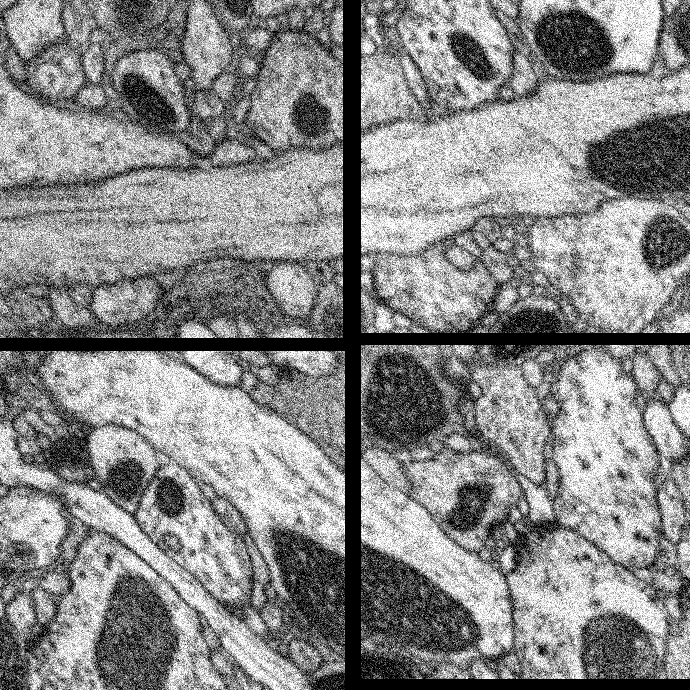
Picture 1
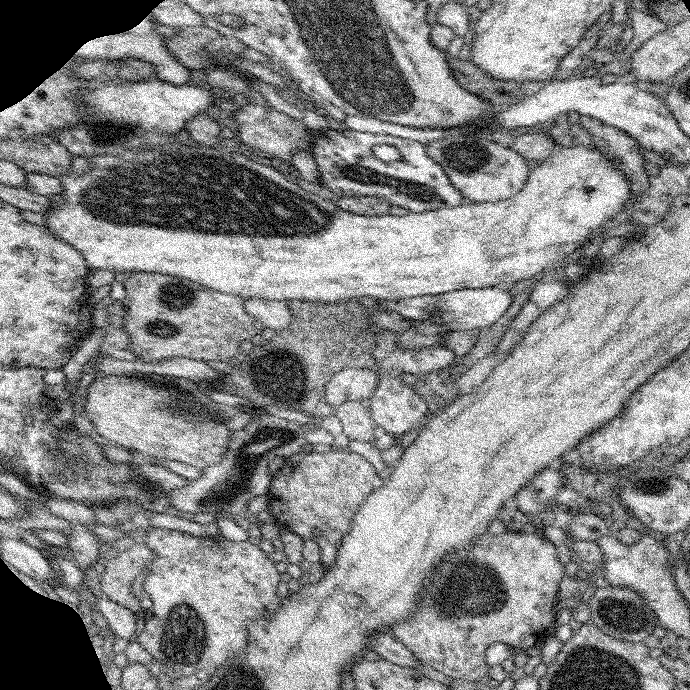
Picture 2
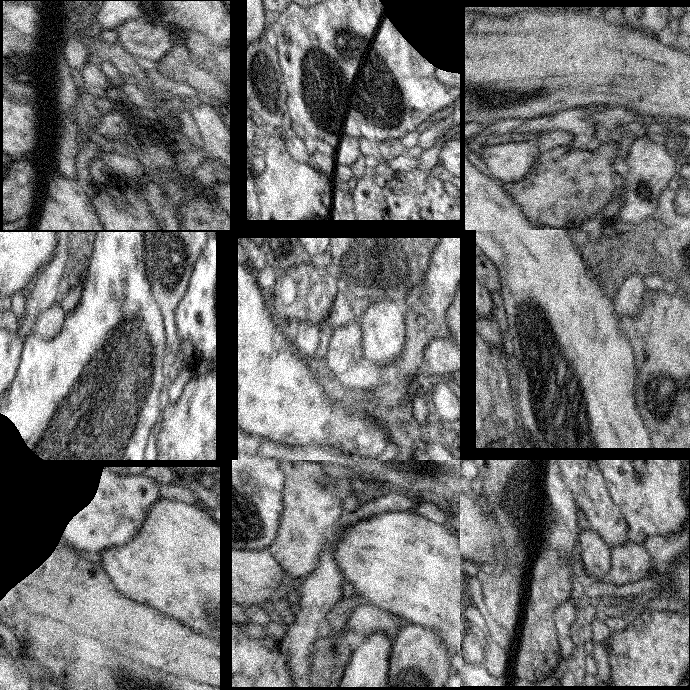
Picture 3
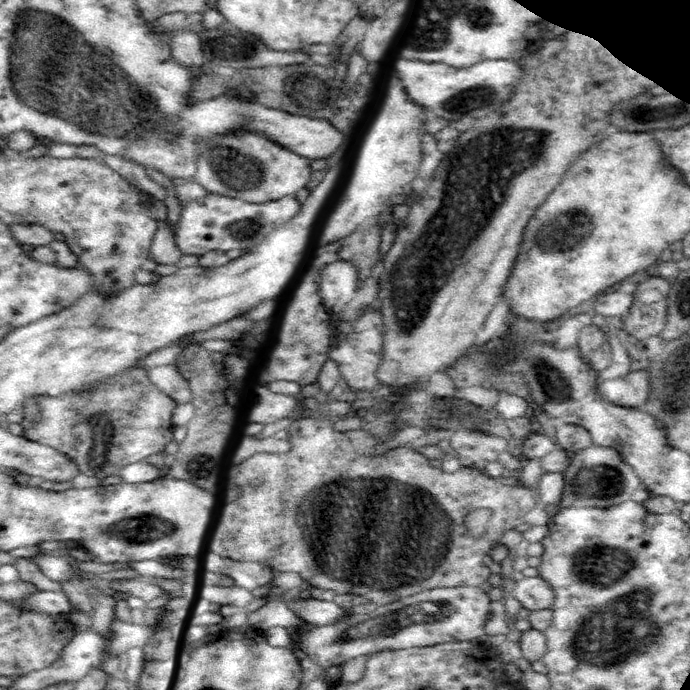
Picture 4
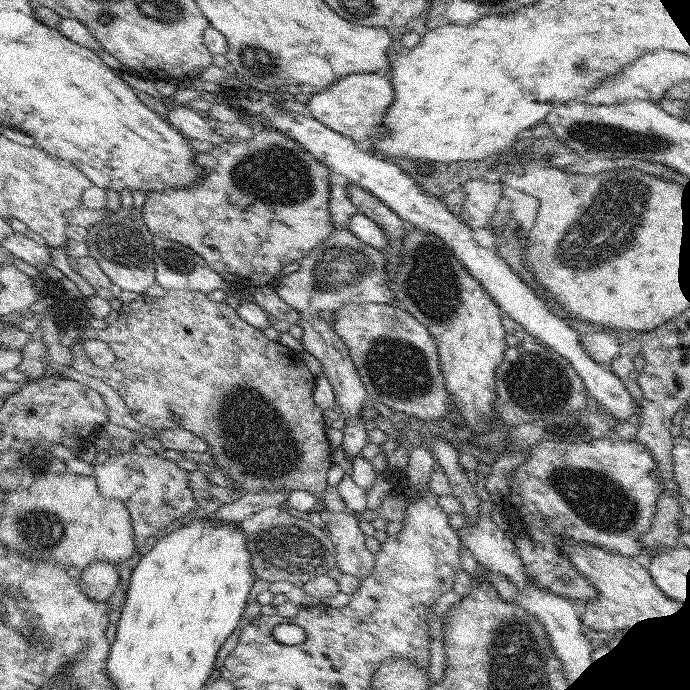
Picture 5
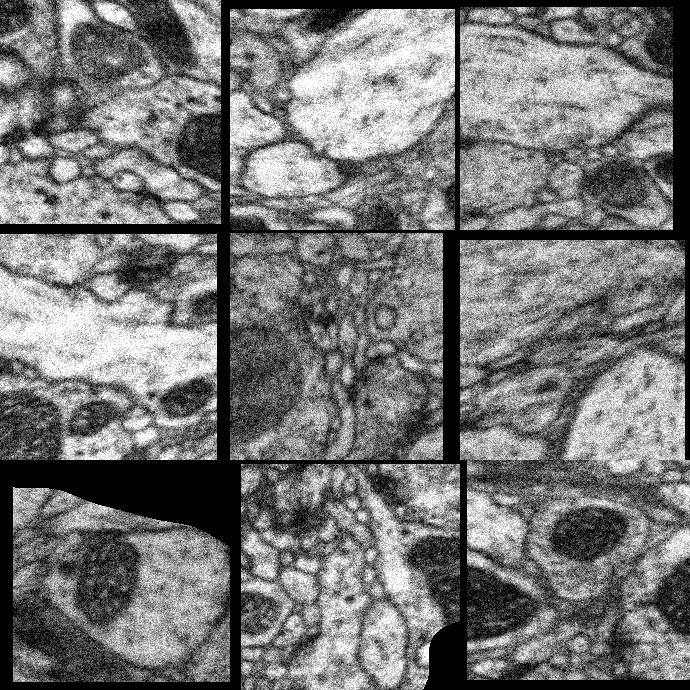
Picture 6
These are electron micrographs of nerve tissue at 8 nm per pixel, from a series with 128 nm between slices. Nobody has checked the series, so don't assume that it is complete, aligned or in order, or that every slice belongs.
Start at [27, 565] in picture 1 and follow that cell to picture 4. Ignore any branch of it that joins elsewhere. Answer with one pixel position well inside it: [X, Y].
[283, 1]

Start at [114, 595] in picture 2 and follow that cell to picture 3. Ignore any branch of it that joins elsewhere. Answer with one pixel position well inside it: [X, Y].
[179, 67]

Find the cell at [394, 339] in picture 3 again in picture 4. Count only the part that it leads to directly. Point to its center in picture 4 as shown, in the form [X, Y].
[630, 390]

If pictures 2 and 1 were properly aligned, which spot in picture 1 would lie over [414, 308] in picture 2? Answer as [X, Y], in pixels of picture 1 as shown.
[233, 387]

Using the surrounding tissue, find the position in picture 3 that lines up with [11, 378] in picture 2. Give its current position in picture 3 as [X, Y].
[112, 219]

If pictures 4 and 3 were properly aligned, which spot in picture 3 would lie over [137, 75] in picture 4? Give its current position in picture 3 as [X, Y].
[73, 393]

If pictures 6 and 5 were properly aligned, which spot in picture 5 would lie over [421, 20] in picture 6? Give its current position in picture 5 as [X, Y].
[556, 37]

